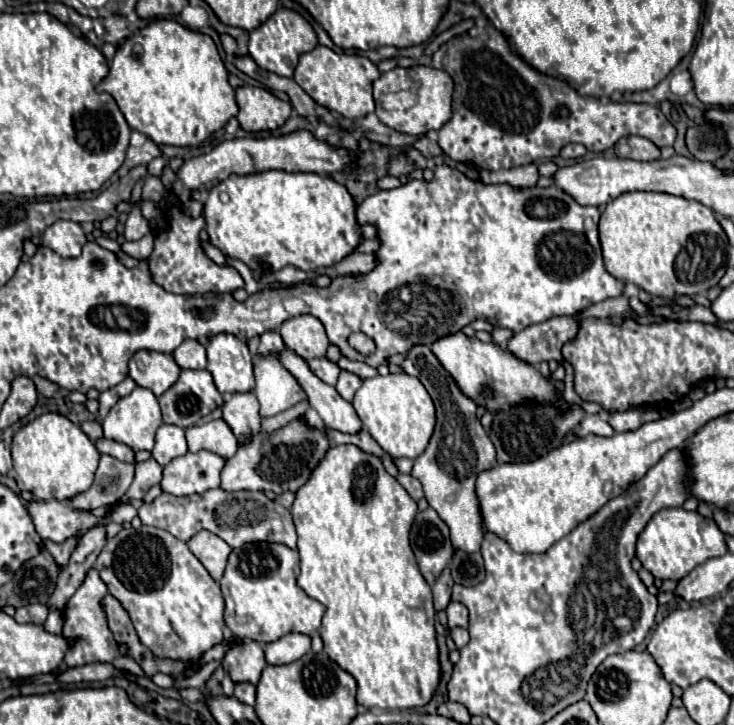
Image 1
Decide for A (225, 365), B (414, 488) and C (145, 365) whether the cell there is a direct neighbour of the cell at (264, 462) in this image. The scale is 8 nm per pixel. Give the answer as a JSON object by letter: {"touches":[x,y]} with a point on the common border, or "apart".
{"A":"apart","B":"apart","C":"apart"}

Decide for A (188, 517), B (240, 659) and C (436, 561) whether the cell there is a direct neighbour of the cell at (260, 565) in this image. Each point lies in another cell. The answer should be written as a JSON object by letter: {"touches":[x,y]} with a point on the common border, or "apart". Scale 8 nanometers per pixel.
{"A":{"touches":[268,542]},"B":{"touches":[253,640]},"C":"apart"}

